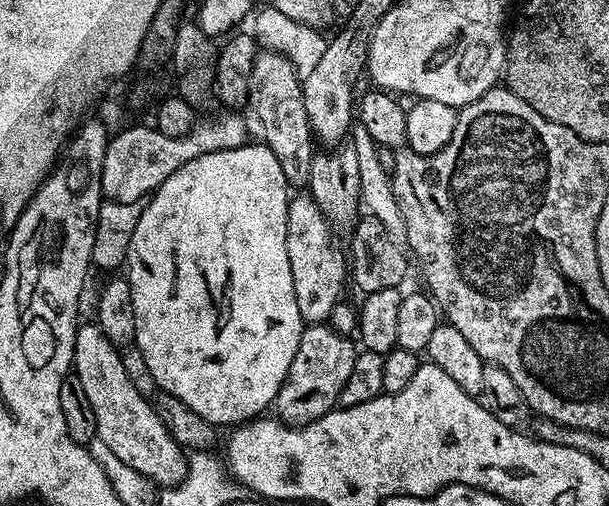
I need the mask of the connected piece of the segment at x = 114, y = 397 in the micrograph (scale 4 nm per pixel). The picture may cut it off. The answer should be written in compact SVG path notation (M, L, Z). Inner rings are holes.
M95 321L82 322L77 328L73 367L91 400L97 438L103 441L103 445L107 445L119 461L143 473L143 477L156 483L158 488L174 487L184 481L189 469L186 452L173 440L171 433L167 433L152 402L131 385L131 377L127 377L127 369L121 364L121 351L113 346Z

